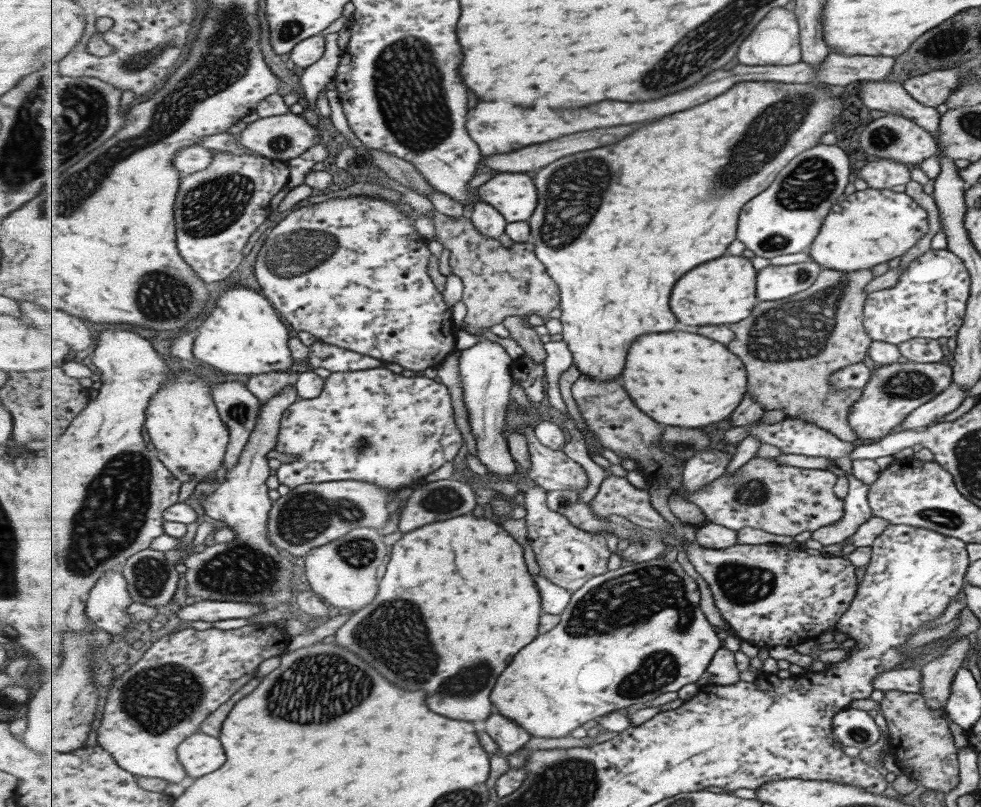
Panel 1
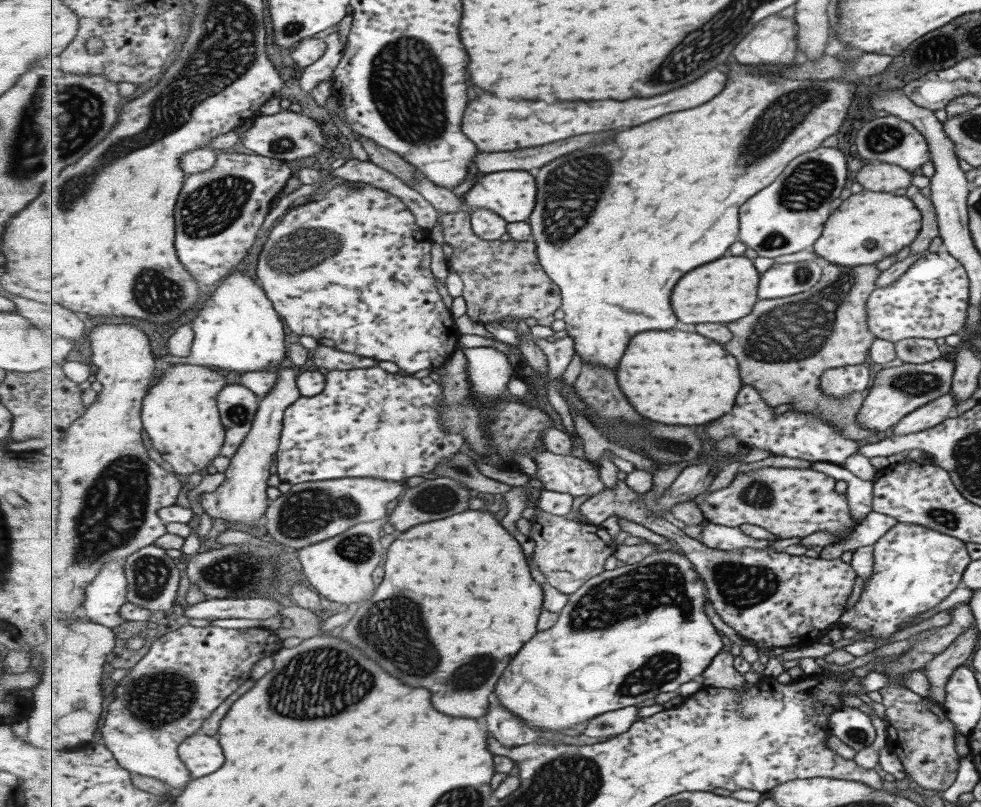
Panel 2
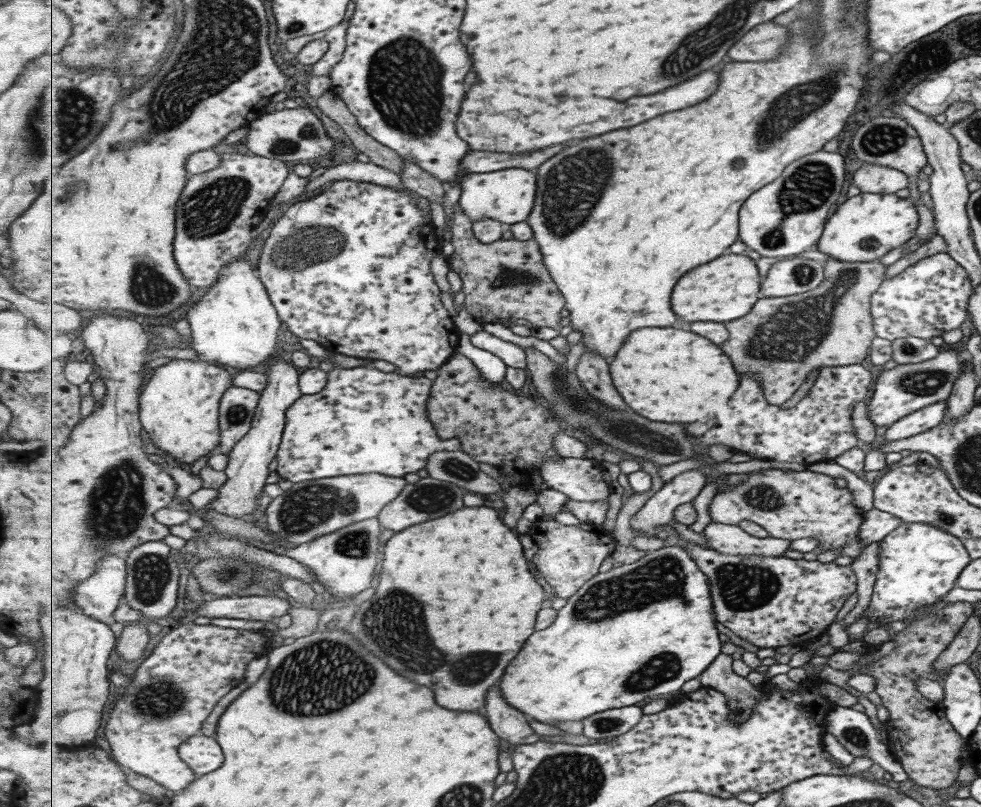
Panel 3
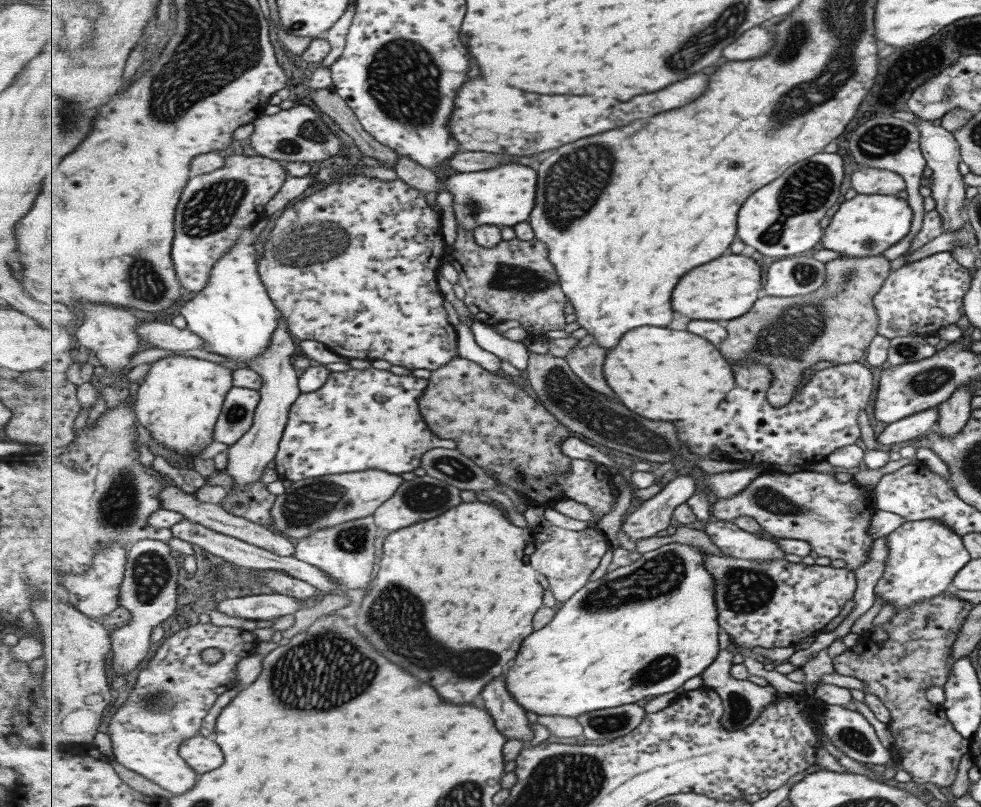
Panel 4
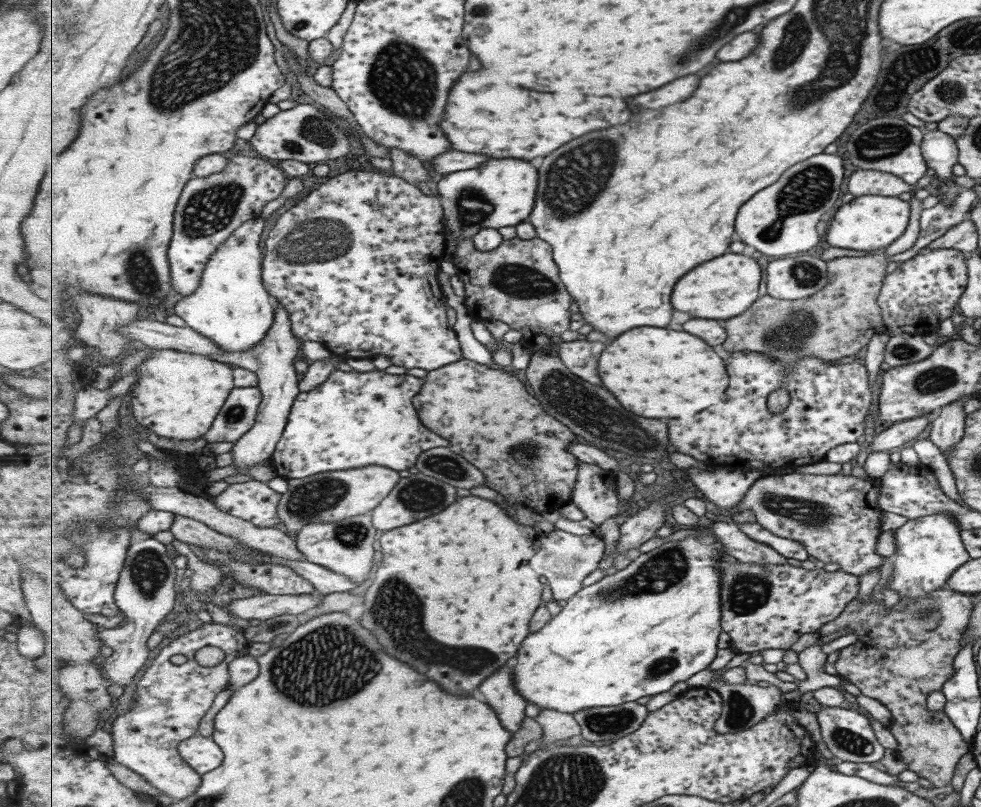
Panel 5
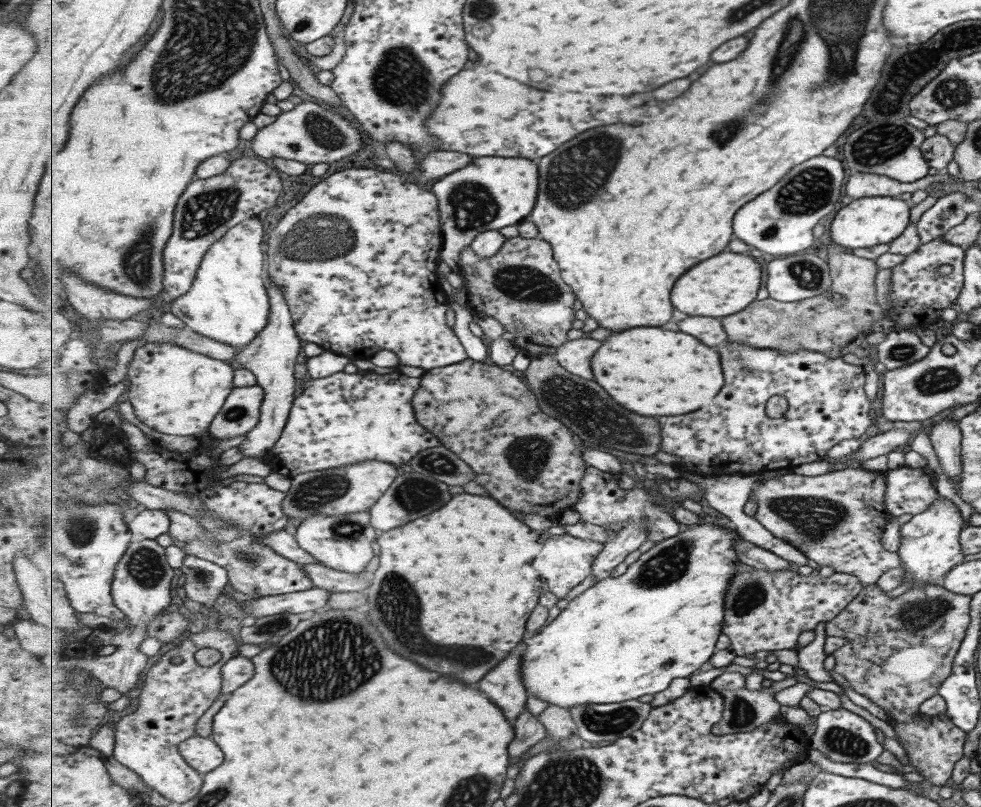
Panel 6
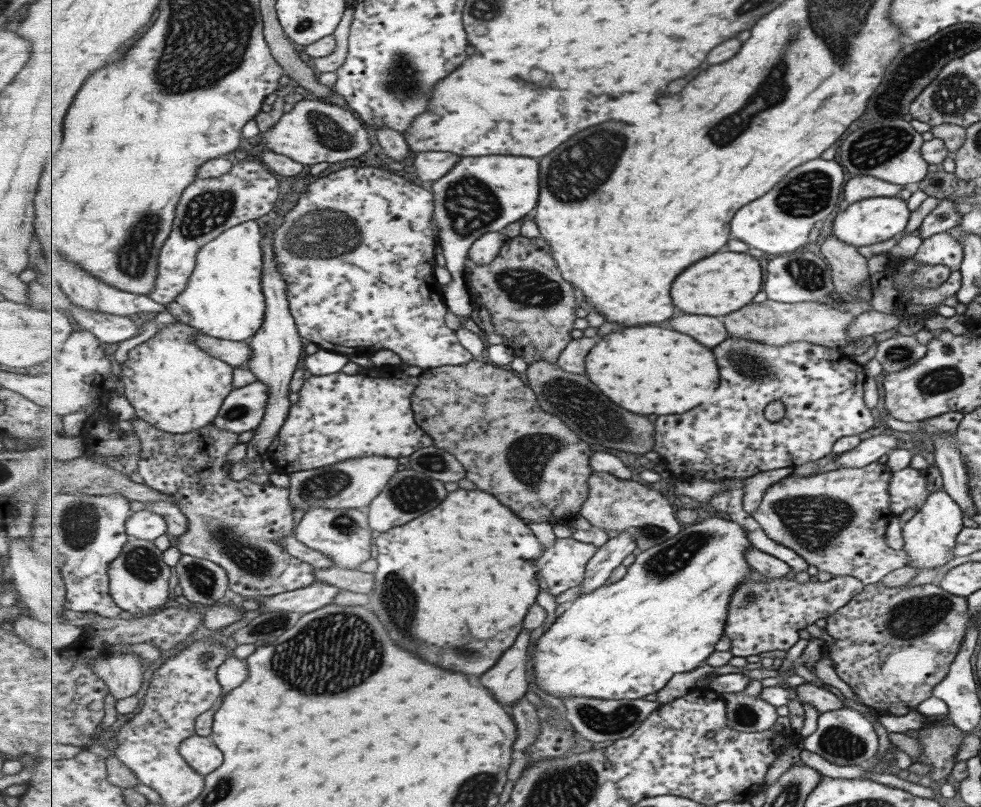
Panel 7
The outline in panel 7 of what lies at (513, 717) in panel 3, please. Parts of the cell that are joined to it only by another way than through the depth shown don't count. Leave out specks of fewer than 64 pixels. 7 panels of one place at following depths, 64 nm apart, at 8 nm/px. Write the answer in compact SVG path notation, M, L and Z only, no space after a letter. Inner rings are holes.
M525 629L516 644L513 644L513 648L509 648L500 658L493 672L481 676L481 684L485 684L485 688L495 692L497 700L509 712L511 705L524 702L524 696L529 690L529 680L527 680L529 644L531 644L531 632Z

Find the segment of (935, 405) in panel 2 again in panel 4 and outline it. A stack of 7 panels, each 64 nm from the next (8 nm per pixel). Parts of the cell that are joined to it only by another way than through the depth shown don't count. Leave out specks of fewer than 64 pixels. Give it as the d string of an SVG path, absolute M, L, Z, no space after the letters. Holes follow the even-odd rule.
M935 406L909 417L897 420L888 424L880 434L877 435L876 442L883 447L891 447L892 444L902 444L916 438L919 434L932 429L937 420Z

